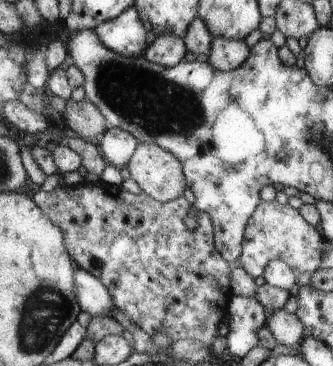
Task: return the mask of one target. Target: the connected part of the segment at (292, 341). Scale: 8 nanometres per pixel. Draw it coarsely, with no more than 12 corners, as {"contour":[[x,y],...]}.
{"contour":[[283,307],[268,311],[265,325],[277,344],[296,349],[306,331]]}

